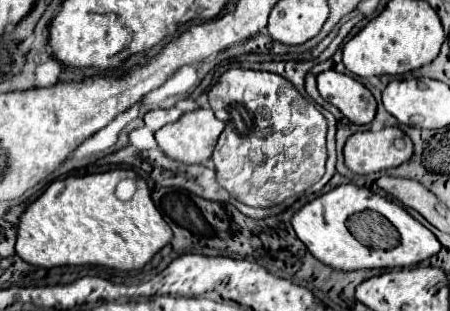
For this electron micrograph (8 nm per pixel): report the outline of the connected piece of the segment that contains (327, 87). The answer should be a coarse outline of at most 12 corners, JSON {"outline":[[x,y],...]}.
{"outline":[[337,71],[317,75],[317,89],[351,123],[373,121],[371,91]]}

